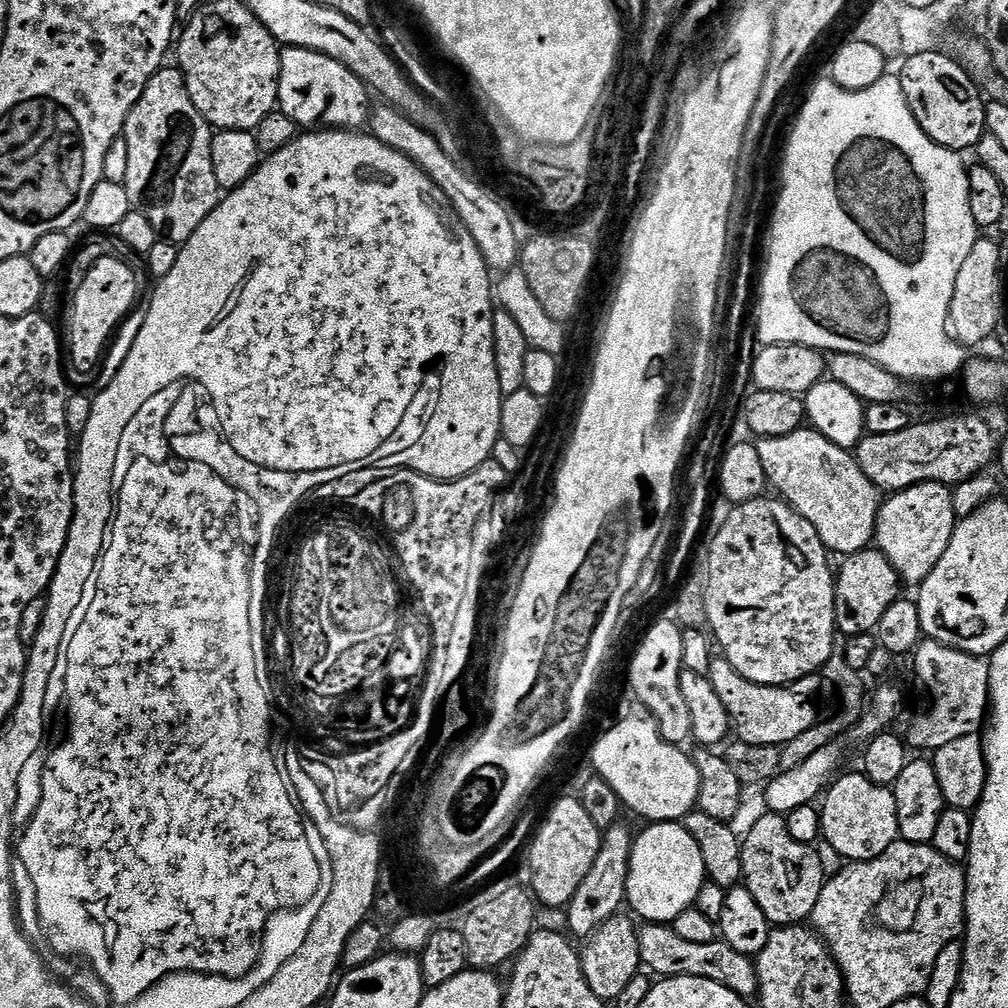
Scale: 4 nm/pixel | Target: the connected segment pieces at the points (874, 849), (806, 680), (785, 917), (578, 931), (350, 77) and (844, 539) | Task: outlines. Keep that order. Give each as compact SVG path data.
M865 774L842 776L822 796L824 808L821 807L819 813L823 843L834 846L848 862L878 858L900 835L898 806L892 788L876 785Z
M716 658L711 661L707 678L718 690L718 698L732 718L735 739L741 744L780 748L821 723L819 675L804 676L792 684L766 686L742 678L728 660Z
M765 811L745 831L742 836L742 870L744 878L743 887L754 894L754 902L766 914L769 924L773 926L787 926L789 924L804 924L811 917L814 906L818 906L818 894L822 894L826 879L822 870L822 862L818 858L815 847L802 842L794 842L790 838L788 821L779 812Z
M624 822L613 824L603 833L598 858L594 866L590 866L590 874L586 874L586 879L582 882L582 886L578 886L574 898L570 898L566 909L569 928L567 931L573 937L587 938L594 935L611 916L617 915L625 907L628 863L632 853L633 839L634 832L631 832Z
M285 47L280 54L280 99L279 111L285 112L301 129L312 130L319 126L324 130L342 128L345 130L360 130L370 120L370 89L350 69L342 66L336 60L324 56L320 52L311 52L305 48Z
M811 426L782 438L757 439L755 445L768 484L780 491L779 499L787 500L795 512L818 530L818 538L822 538L829 553L841 552L840 556L845 558L875 541L882 493L862 474L862 466L858 466L849 449L834 446Z

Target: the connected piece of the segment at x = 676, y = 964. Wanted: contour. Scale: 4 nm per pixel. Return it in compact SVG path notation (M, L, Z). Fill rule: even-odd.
M651 922L641 923L638 931L640 963L649 973L660 978L710 978L710 982L718 982L718 986L726 986L726 990L734 990L734 994L745 998L755 997L759 993L760 983L753 957L738 954L738 950L734 950L734 946L726 941L717 938L714 942L690 942L687 938L681 938L671 926Z

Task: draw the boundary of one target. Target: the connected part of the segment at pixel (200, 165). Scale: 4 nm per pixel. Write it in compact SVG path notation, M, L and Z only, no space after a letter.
M165 66L160 68L150 78L142 98L130 110L124 123L122 139L130 146L130 163L126 165L124 189L135 211L146 214L156 227L157 233L165 240L182 246L206 222L208 215L219 206L222 199L222 189L218 186L218 178L214 178L214 162L212 161L212 138L214 129L202 118L200 111L188 93L184 75L179 67Z

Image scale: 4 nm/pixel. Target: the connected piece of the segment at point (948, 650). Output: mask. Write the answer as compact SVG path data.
M927 638L921 639L916 645L915 656L916 672L932 695L932 713L929 716L921 715L917 719L916 725L907 734L907 747L912 750L935 750L958 738L977 735L985 727L986 717L990 712L989 661Z

